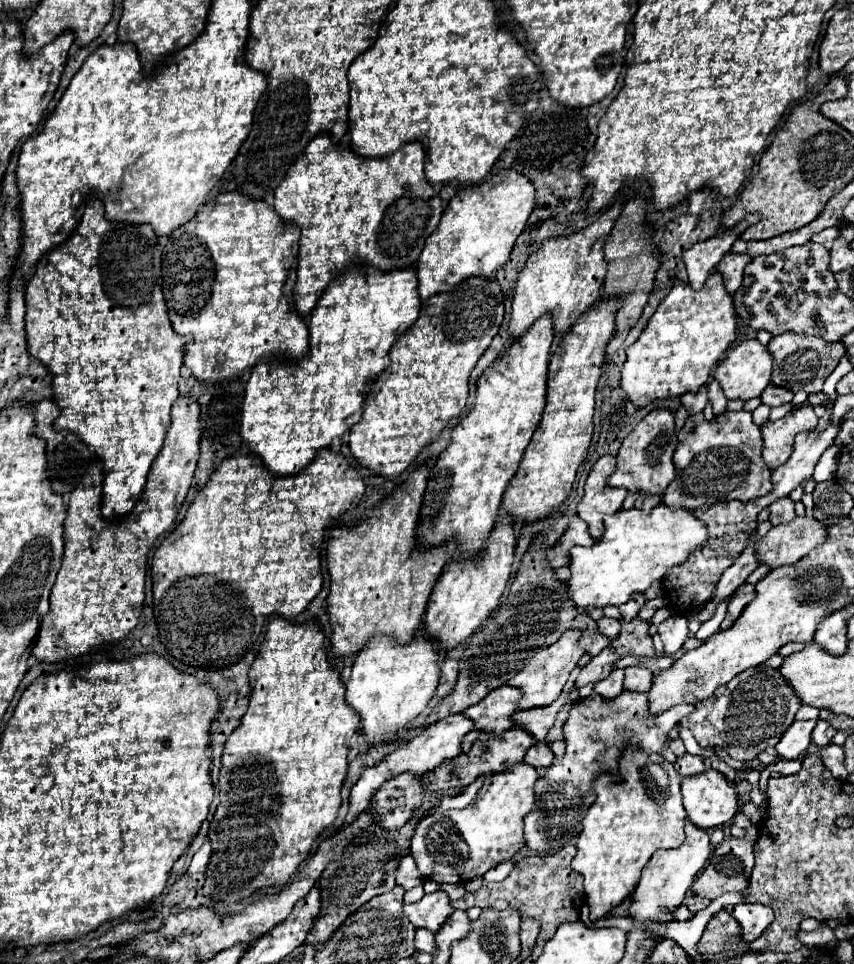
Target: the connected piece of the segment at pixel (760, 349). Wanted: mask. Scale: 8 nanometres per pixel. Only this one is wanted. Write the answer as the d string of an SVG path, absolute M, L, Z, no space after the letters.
M747 339L733 347L715 369L715 379L721 383L727 399L749 401L759 397L771 383L773 355L757 339Z

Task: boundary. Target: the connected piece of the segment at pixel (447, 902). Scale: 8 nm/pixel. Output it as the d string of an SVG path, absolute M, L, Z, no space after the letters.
M435 891L431 895L425 895L421 901L413 905L405 905L405 915L415 927L429 929L433 933L439 931L439 927L445 923L445 919L453 913L451 899L445 891Z

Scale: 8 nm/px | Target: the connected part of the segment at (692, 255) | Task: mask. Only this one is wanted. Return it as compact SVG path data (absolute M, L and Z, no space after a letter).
M733 227L711 239L699 241L683 251L683 263L687 267L689 283L693 289L701 289L705 285L707 277L721 261L721 257L731 251L731 245L737 237L739 237L739 231Z

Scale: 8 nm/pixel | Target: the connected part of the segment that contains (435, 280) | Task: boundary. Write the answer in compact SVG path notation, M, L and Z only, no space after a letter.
M507 171L479 185L463 187L449 201L439 227L429 235L429 241L425 241L425 249L417 261L421 303L431 295L447 293L465 281L465 277L493 277L497 269L509 261L515 239L523 231L533 207L535 187L517 171Z

